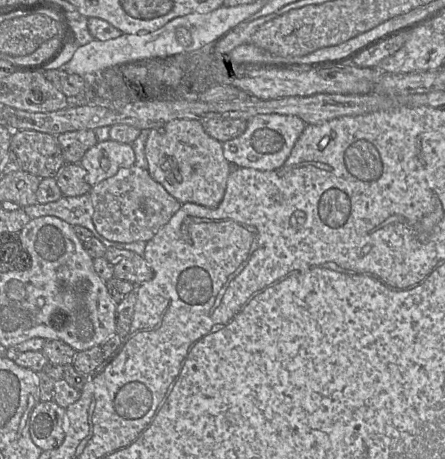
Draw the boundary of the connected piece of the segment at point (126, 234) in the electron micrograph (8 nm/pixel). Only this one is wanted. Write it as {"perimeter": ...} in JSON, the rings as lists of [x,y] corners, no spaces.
{"perimeter":[[[136,165],[119,169],[114,176],[92,186],[89,194],[96,230],[107,240],[120,243],[148,242],[182,205],[146,169]]]}

